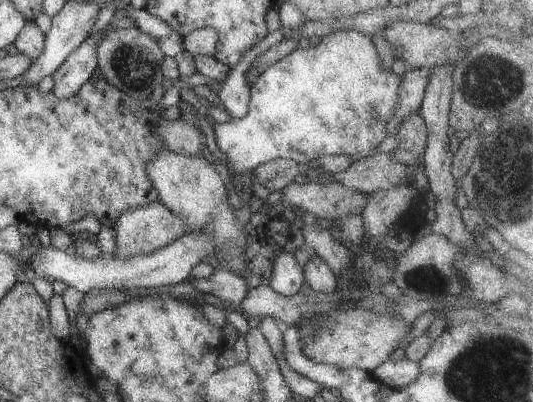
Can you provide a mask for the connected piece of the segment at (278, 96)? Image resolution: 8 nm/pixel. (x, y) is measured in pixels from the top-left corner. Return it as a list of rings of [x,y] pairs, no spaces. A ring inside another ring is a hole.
[[[345,30],[324,33],[319,45],[309,44],[303,49],[296,48],[257,77],[249,89],[249,110],[245,117],[234,118],[227,123],[215,123],[207,107],[200,105],[194,86],[168,77],[162,81],[165,93],[160,105],[169,109],[182,100],[191,104],[203,117],[207,117],[213,125],[217,145],[225,154],[233,173],[241,181],[246,181],[249,169],[255,170],[271,159],[289,159],[306,165],[312,159],[323,159],[327,155],[347,155],[356,162],[374,154],[375,149],[388,137],[387,121],[391,119],[399,103],[402,77],[389,68],[384,69],[382,63],[371,36]]]

